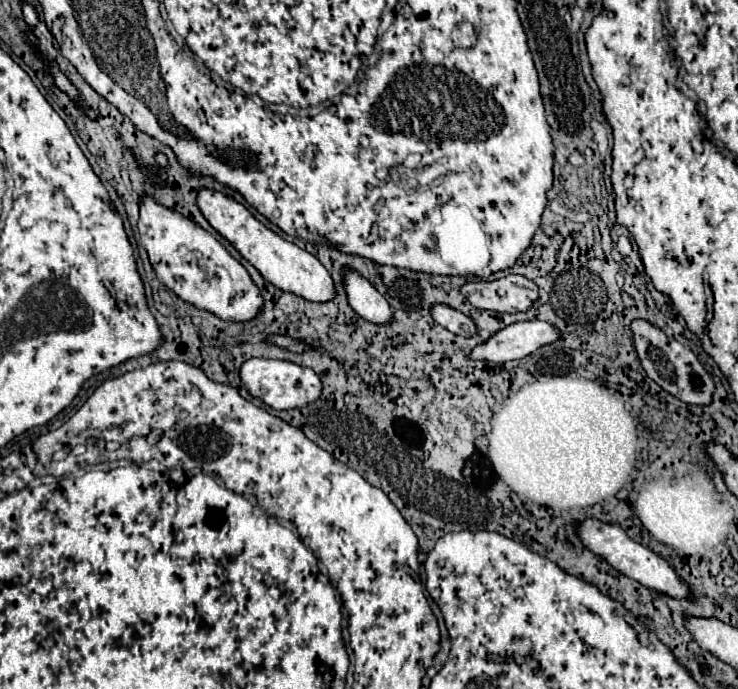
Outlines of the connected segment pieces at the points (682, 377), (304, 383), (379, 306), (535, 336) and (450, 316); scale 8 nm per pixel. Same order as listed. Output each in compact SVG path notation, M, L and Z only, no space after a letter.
M635 320L631 324L633 338L635 338L635 348L641 360L641 366L645 368L647 376L657 382L665 392L671 396L693 404L693 406L709 406L713 402L715 394L715 384L709 372L703 368L703 364L697 360L697 356L683 344L679 344L675 338L669 338L663 330L651 326L645 320Z
M251 358L241 366L241 380L247 386L251 396L263 400L267 406L271 406L275 410L303 408L309 402L315 402L323 392L323 384L311 368L299 366L299 364L293 364L293 362L285 362L285 360Z
M345 270L345 290L349 306L367 322L387 326L393 322L393 310L387 300L355 270Z
M529 320L517 322L507 326L505 330L493 334L485 344L477 346L471 356L477 360L491 360L491 362L509 362L519 360L545 344L553 344L561 338L561 330L557 330L549 322Z
M441 304L433 306L433 318L437 324L441 324L443 328L447 328L449 332L453 332L457 336L469 338L469 336L477 334L475 322L469 316L465 316L463 312L453 310L449 306L441 306Z

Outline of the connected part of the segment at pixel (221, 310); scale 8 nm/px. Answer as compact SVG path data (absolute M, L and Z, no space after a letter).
M143 198L139 236L157 278L185 302L227 322L249 322L261 314L263 296L249 272L207 230L193 224L189 218Z

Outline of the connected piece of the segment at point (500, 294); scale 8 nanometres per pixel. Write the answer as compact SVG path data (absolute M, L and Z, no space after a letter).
M503 276L501 280L477 280L461 286L461 294L481 310L499 314L527 312L539 298L539 288L525 276Z

